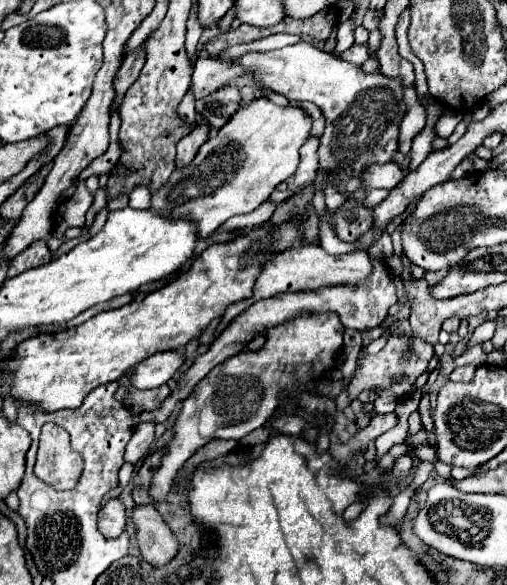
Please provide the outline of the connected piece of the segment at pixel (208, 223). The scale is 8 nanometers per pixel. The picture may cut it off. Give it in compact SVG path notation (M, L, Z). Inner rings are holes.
M255 98L249 104L241 106L229 122L217 130L215 136L211 136L197 152L195 160L185 166L183 170L175 170L169 184L157 192L157 196L151 196L151 208L157 208L161 216L173 216L173 218L193 218L197 222L197 230L201 238L207 238L211 232L215 232L227 218L235 214L247 214L253 212L259 204L263 204L275 186L289 176L295 174L301 156L299 148L307 142L311 136L311 118L303 108L297 106L277 106L269 98Z

